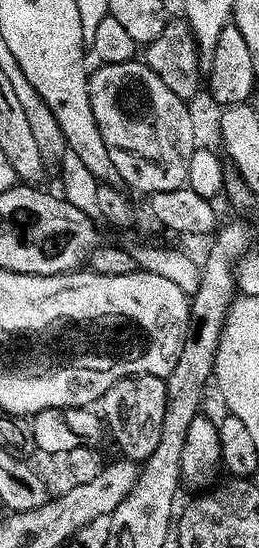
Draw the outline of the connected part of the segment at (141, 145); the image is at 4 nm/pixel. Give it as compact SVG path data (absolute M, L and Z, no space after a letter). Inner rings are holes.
M132 60L121 64L99 64L96 67L96 70L94 67L90 71L87 79L93 120L97 120L97 128L101 128L105 144L115 151L111 159L120 179L135 190L144 190L147 196L180 189L189 176L189 160L197 149L195 122L187 111L188 103L179 98L177 92L171 91L165 80L161 80L161 76L147 66L146 61Z

